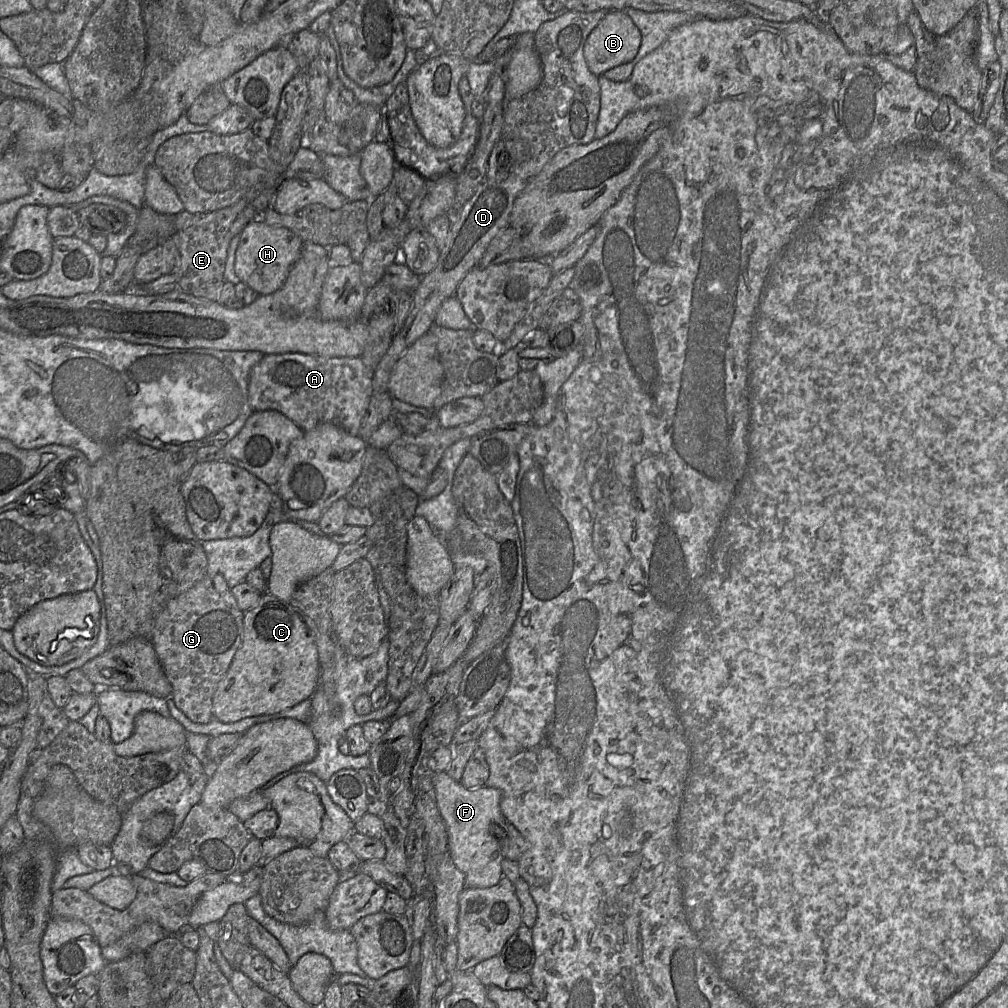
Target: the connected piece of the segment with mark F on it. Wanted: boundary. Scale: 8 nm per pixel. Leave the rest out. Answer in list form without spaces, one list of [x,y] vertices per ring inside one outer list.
[[[447,772],[432,773],[437,805],[448,832],[448,844],[455,866],[463,873],[465,887],[488,888],[503,877],[501,862],[503,855],[499,840],[491,834],[494,824],[507,821],[502,814],[500,790],[484,785],[475,789],[465,788]]]

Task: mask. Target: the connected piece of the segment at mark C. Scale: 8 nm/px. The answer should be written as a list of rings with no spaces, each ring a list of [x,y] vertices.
[[[263,593],[257,605],[244,613],[242,643],[214,693],[213,718],[223,723],[230,723],[243,718],[275,714],[292,708],[312,698],[319,687],[319,672],[320,662],[315,642],[314,624],[298,607],[268,593]]]

